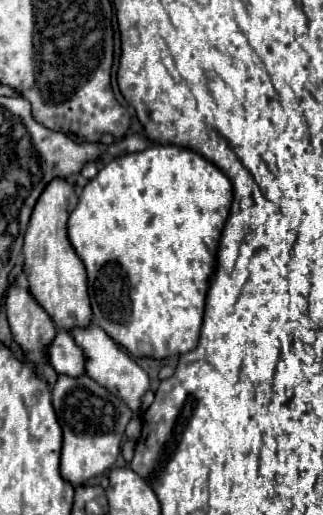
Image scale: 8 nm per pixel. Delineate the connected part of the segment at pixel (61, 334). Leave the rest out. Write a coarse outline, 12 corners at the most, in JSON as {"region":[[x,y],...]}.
{"region":[[58,329],[46,351],[58,375],[84,373],[84,355],[70,333]]}

